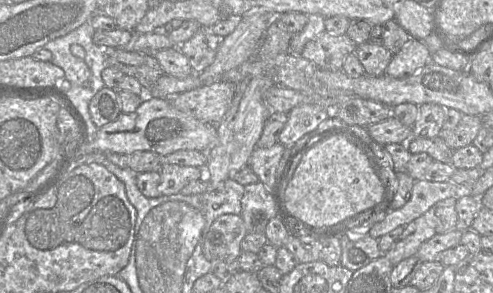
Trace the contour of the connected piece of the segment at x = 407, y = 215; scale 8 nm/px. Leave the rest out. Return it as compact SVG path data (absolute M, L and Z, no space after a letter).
M415 180L408 202L399 209L391 209L380 221L372 225L369 234L378 240L397 227L406 226L424 215L437 202L450 197L457 199L461 195L462 189L451 181Z

